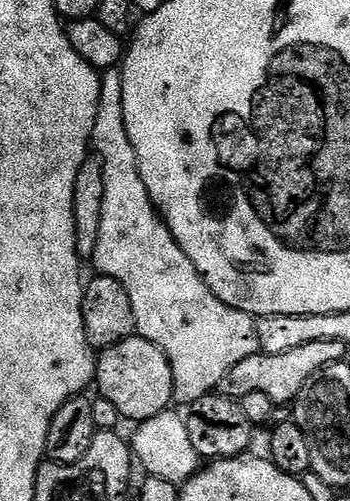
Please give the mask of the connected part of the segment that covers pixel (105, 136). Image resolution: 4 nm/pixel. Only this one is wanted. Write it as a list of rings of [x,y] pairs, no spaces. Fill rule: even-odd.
[[[120,69],[106,70],[101,74],[99,112],[95,116],[91,146],[95,154],[97,150],[96,157],[103,168],[103,220],[99,220],[99,244],[95,244],[92,265],[97,265],[98,275],[119,280],[119,284],[127,288],[127,296],[131,296],[131,308],[135,312],[136,333],[158,346],[171,364],[174,403],[188,404],[199,400],[214,393],[220,387],[223,376],[227,376],[227,372],[231,372],[231,368],[235,368],[239,360],[247,360],[247,356],[258,353],[254,315],[244,314],[242,310],[223,304],[223,300],[219,300],[213,295],[211,288],[207,288],[195,264],[178,260],[161,262],[157,266],[157,254],[177,256],[181,254],[181,249],[175,236],[171,236],[157,209],[153,207],[147,184],[143,184],[135,148],[131,148],[131,136],[127,136],[123,120],[123,80]]]

